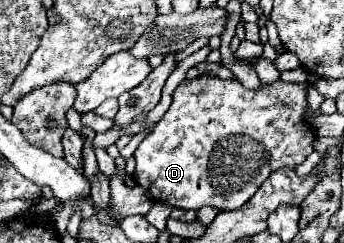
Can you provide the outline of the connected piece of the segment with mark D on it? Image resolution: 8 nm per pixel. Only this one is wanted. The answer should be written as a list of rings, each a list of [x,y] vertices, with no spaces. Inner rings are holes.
[[[199,76],[195,80],[183,80],[177,90],[173,92],[173,102],[171,102],[171,108],[165,112],[165,116],[155,124],[153,132],[139,144],[139,148],[135,150],[133,158],[137,162],[135,166],[135,180],[139,186],[147,188],[149,194],[153,196],[153,200],[161,202],[161,204],[169,204],[173,208],[183,208],[183,210],[199,210],[203,206],[211,206],[211,208],[217,208],[221,212],[225,210],[237,210],[241,208],[255,192],[257,192],[257,186],[261,186],[261,182],[277,168],[297,168],[311,152],[313,152],[313,142],[315,142],[315,132],[313,128],[305,122],[305,112],[309,110],[309,104],[307,104],[307,88],[309,84],[303,82],[303,84],[291,84],[291,82],[283,82],[281,78],[271,82],[271,84],[261,84],[257,90],[249,90],[245,88],[237,78],[231,78],[231,80],[221,80],[217,76]]]

